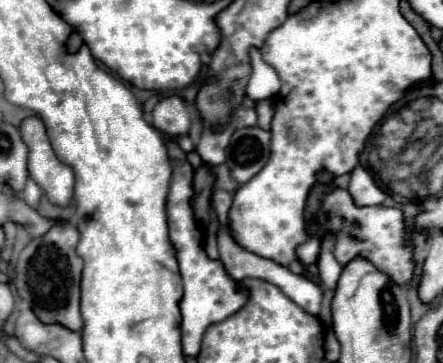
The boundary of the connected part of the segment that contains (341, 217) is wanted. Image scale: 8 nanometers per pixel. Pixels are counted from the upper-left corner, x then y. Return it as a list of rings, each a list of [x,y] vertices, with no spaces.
[[[333,189],[323,199],[323,211],[329,215],[327,229],[337,233],[335,241],[335,257],[341,265],[351,261],[355,255],[363,255],[375,267],[385,271],[395,283],[409,283],[413,275],[411,249],[405,241],[407,227],[403,223],[403,213],[395,207],[355,207],[347,189]]]

